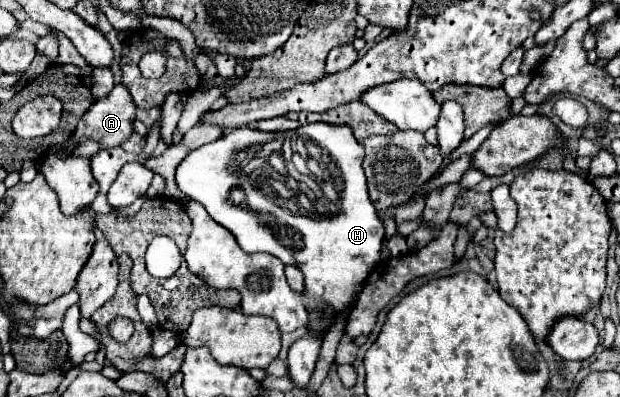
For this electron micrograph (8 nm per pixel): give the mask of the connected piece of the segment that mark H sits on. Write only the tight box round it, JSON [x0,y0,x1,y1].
[176,123,386,335]

